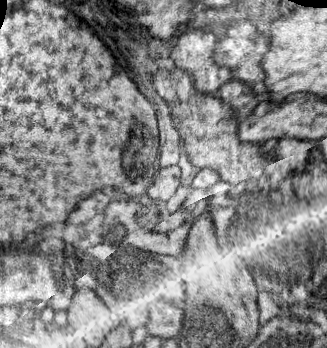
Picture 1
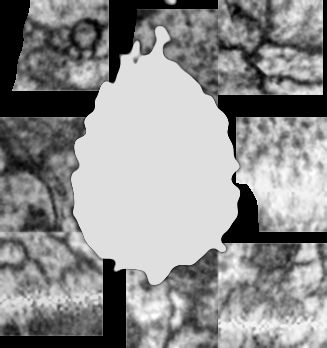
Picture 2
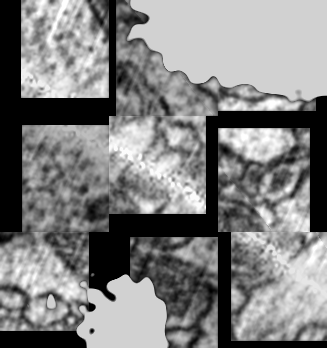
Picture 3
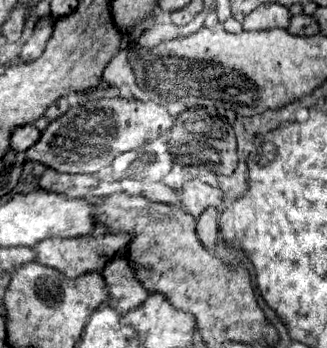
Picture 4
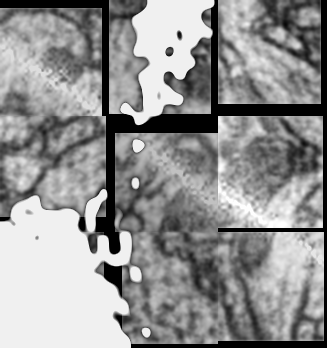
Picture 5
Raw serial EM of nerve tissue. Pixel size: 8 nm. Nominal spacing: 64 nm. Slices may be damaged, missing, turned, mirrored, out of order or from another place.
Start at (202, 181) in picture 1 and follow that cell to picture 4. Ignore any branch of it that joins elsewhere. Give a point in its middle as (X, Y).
(158, 191)

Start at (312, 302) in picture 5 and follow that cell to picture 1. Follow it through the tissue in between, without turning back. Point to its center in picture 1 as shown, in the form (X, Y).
(86, 311)

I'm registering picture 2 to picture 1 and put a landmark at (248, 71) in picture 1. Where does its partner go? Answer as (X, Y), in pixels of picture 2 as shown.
(252, 3)

